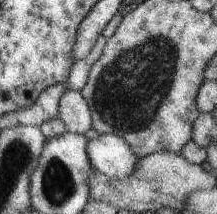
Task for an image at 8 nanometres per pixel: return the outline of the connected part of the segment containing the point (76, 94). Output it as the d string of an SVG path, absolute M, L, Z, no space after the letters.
M67 87L65 94L59 100L60 119L66 124L68 132L84 135L93 120L91 120L91 110L80 91L71 90Z

